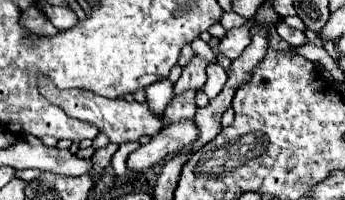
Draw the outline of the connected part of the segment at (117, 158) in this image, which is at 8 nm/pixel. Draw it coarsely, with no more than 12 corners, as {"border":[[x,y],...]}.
{"border":[[138,141],[120,145],[111,165],[116,176],[124,178],[129,154],[140,147]]}

